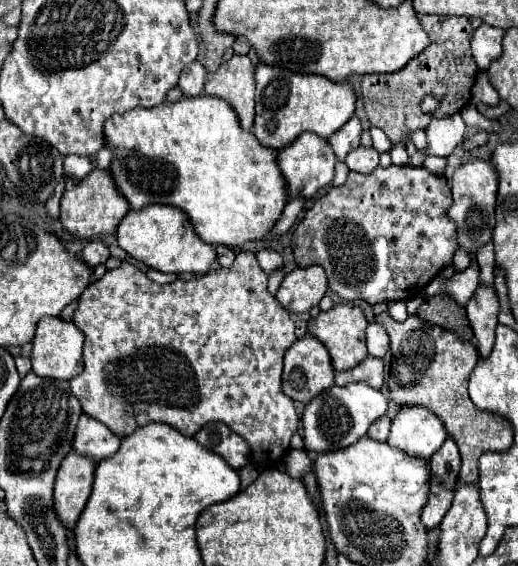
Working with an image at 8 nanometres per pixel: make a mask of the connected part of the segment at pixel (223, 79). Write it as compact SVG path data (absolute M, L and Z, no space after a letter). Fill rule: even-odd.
M232 56L228 62L220 64L220 68L214 72L214 76L204 84L204 94L226 100L236 110L240 126L244 130L252 130L252 122L254 122L254 66L250 64L248 56Z

